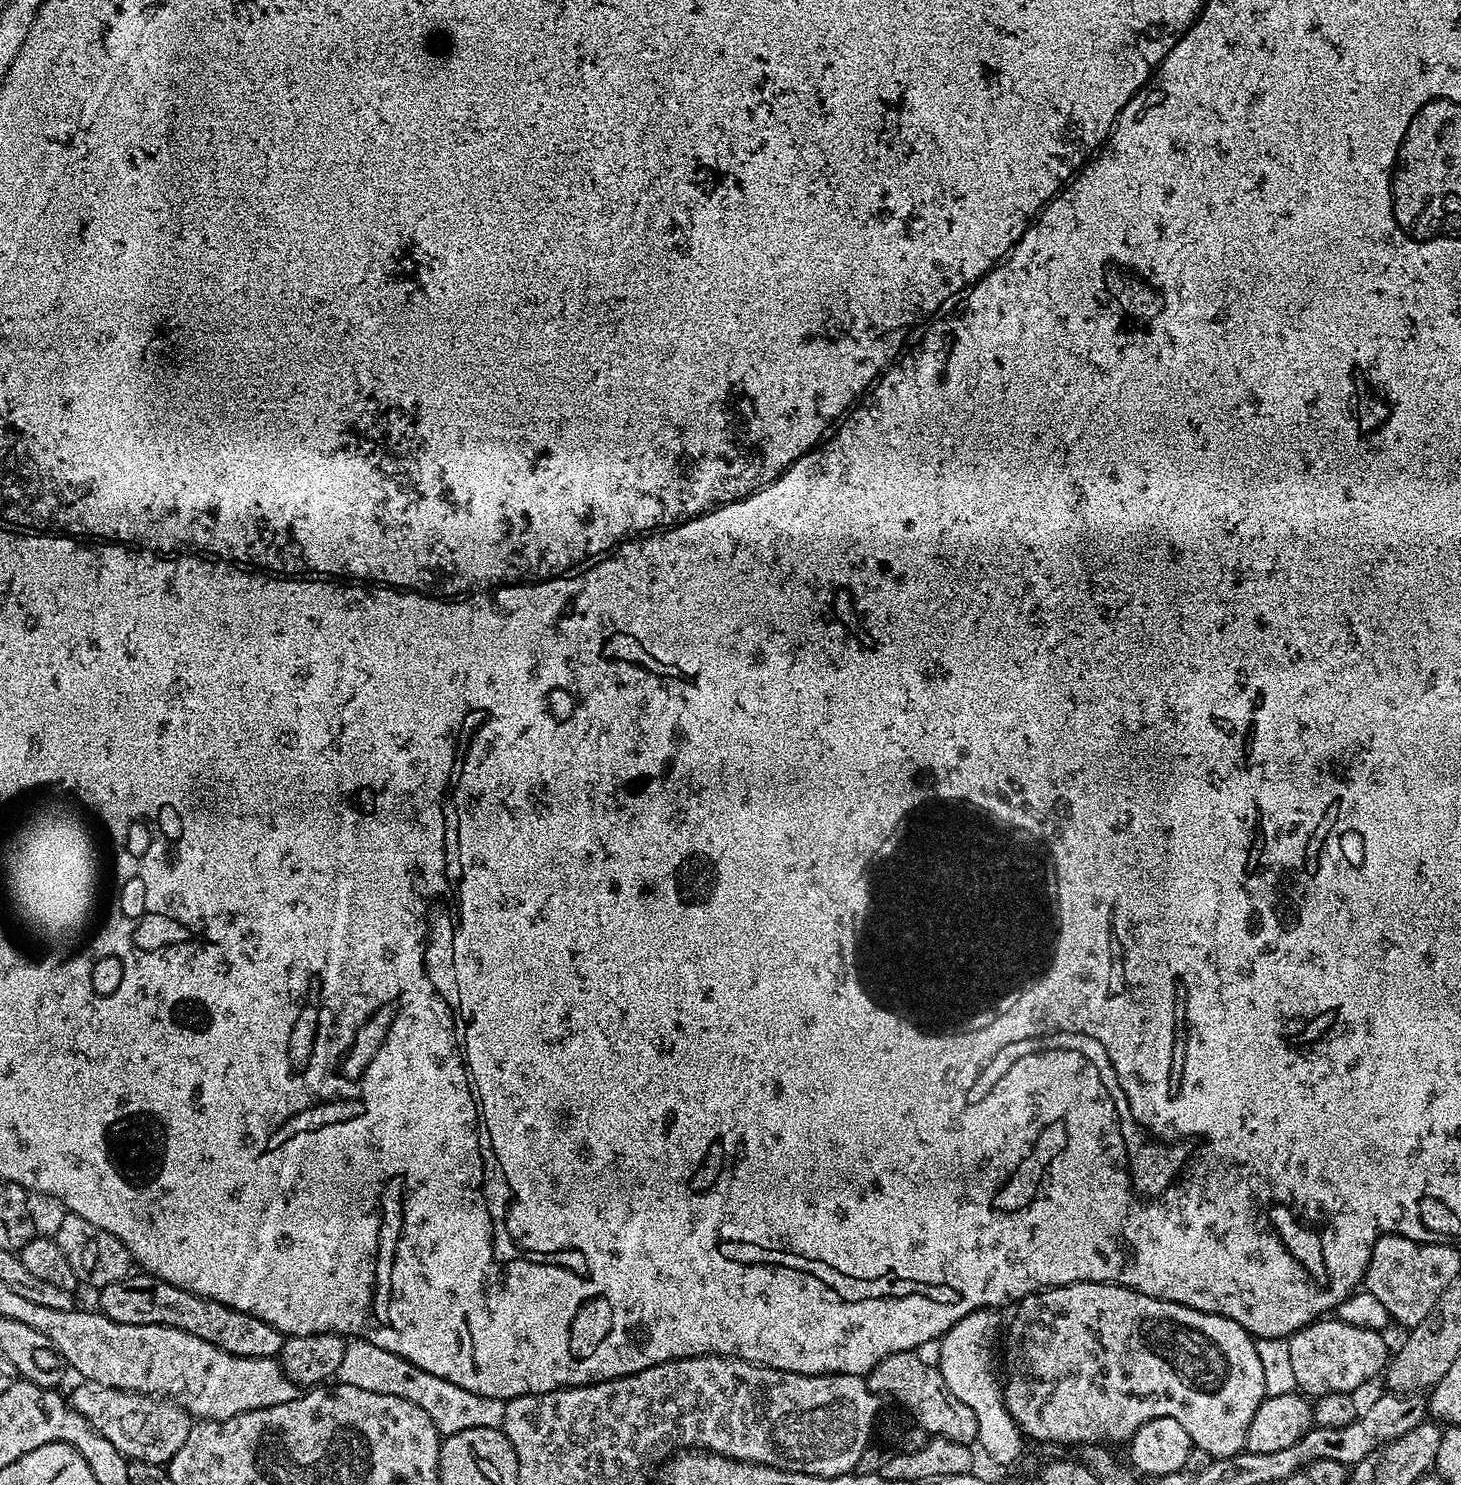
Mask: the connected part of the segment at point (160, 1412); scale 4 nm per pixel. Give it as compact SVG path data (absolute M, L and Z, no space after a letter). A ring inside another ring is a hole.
M89 1380L80 1385L70 1395L72 1408L86 1418L86 1422L102 1438L114 1446L129 1461L141 1460L161 1466L182 1450L182 1442L194 1427L193 1417L189 1416L179 1404L164 1398L145 1396L143 1392L127 1392L110 1386L95 1384Z

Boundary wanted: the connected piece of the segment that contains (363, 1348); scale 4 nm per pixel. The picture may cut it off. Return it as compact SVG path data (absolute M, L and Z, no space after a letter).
M352 1338L347 1341L346 1354L342 1354L342 1363L338 1366L335 1379L346 1386L358 1386L358 1390L394 1394L394 1398L414 1402L414 1406L430 1414L430 1422L434 1422L444 1438L458 1431L473 1430L474 1427L499 1429L504 1422L505 1401L462 1390L462 1386L454 1386L454 1382L446 1382L446 1378L438 1378L438 1374L426 1374L426 1370L414 1366L406 1358L390 1354L390 1350L382 1350L382 1346L374 1346L365 1340Z

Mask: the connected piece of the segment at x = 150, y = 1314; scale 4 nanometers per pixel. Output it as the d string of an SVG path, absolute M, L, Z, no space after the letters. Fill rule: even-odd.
M129 1274L123 1280L110 1282L110 1286L99 1289L98 1311L100 1315L130 1326L165 1324L171 1328L182 1330L186 1334L194 1334L194 1338L202 1338L202 1342L210 1342L214 1347L242 1358L270 1360L279 1357L286 1337L274 1326L270 1326L250 1314L234 1310L217 1300L207 1300L204 1296L195 1296L192 1292L160 1280L157 1276L136 1275Z

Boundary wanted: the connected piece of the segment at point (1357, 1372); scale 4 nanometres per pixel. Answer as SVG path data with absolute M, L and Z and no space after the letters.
M1335 1318L1314 1320L1298 1329L1287 1337L1297 1389L1312 1398L1328 1396L1332 1392L1356 1394L1367 1380L1385 1371L1390 1348L1388 1352L1384 1338L1374 1330L1359 1328Z

